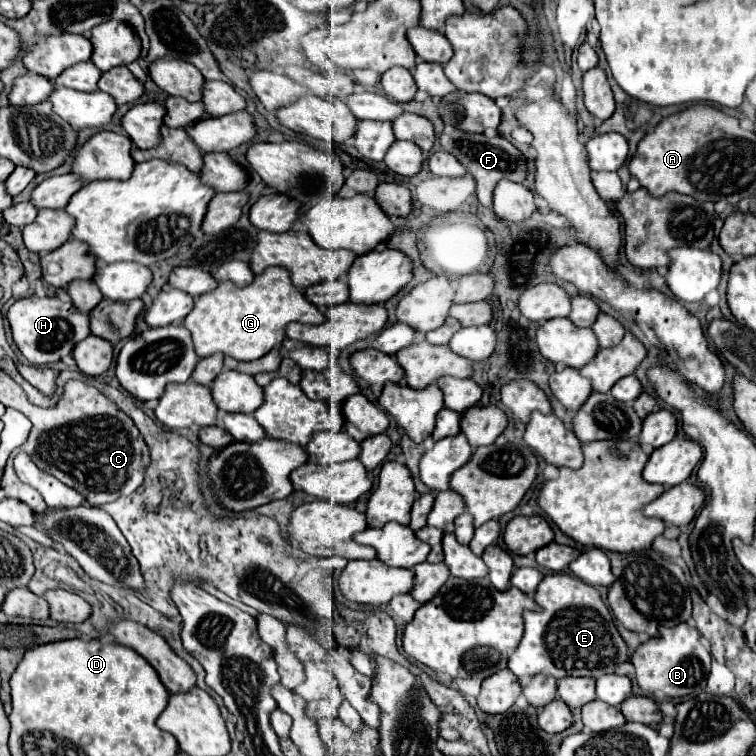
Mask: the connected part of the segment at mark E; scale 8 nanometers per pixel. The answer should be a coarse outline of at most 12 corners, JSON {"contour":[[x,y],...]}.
{"contour":[[546,575],[507,663],[594,677],[628,659],[600,593]]}

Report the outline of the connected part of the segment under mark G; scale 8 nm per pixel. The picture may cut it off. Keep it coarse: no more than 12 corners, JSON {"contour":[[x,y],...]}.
{"contour":[[268,267],[194,299],[198,357],[254,361],[324,313]]}

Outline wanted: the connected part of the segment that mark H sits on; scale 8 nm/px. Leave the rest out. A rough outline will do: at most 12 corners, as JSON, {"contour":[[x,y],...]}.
{"contour":[[58,297],[8,309],[32,365],[60,361],[90,335],[88,315]]}

